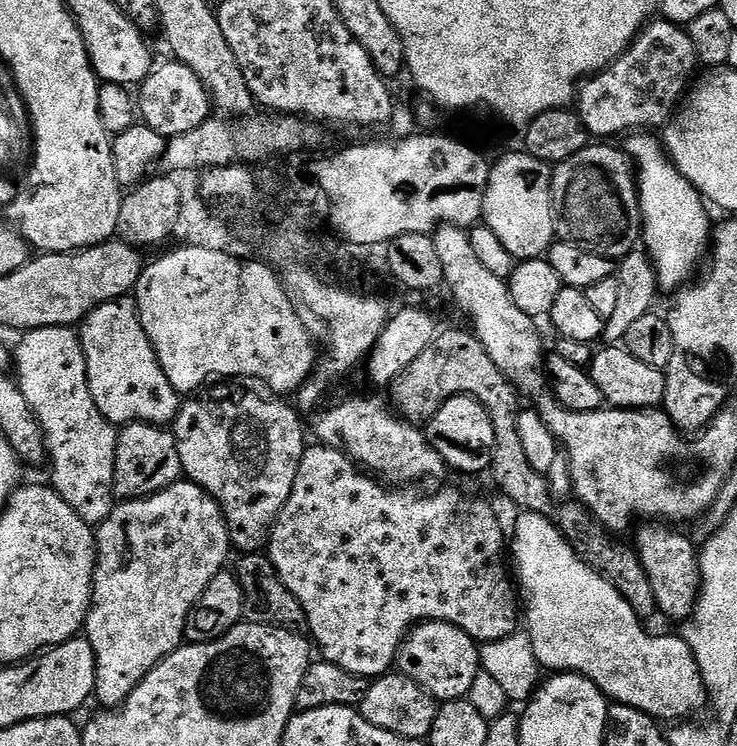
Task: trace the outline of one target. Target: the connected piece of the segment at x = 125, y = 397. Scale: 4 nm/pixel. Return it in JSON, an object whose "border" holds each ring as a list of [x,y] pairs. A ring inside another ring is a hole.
{"border":[[[121,298],[98,306],[79,325],[78,335],[81,348],[85,352],[90,394],[93,395],[98,410],[108,419],[109,423],[115,426],[125,424],[168,426],[175,421],[176,415],[180,413],[182,396],[181,393],[174,390],[174,386],[170,386],[170,378],[166,378],[158,362],[154,346],[140,321],[140,312],[136,308],[135,299]]]}

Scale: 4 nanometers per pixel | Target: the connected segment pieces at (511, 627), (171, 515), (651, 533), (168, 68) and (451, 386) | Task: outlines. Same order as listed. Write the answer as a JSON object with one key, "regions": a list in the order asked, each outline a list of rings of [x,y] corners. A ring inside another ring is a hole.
{"regions":[[[[323,446],[315,447],[305,447],[304,457],[298,466],[298,478],[294,478],[294,490],[290,490],[290,498],[272,527],[272,535],[269,536],[266,545],[266,555],[272,561],[274,570],[278,570],[282,582],[286,582],[290,594],[298,598],[306,614],[307,631],[319,655],[321,652],[324,655],[321,657],[327,663],[342,666],[342,670],[350,670],[350,674],[355,676],[375,678],[391,673],[396,662],[396,655],[404,645],[409,632],[416,625],[430,620],[441,620],[458,626],[472,640],[486,644],[517,632],[522,624],[522,604],[518,599],[518,588],[510,575],[509,565],[508,568],[504,565],[506,532],[504,536],[504,528],[500,525],[495,510],[486,501],[475,500],[474,497],[467,496],[456,488],[440,488],[429,496],[415,492],[417,489],[412,486],[396,486],[389,490],[381,481],[361,470],[346,453]]],[[[177,482],[152,496],[141,496],[139,500],[126,500],[117,503],[111,514],[100,523],[96,532],[96,573],[92,583],[92,607],[88,610],[86,621],[86,638],[94,650],[94,658],[96,659],[94,700],[95,703],[100,703],[101,709],[115,710],[119,708],[125,698],[139,686],[142,678],[146,678],[146,674],[150,674],[150,670],[154,670],[154,666],[158,666],[171,652],[175,652],[185,643],[184,627],[188,621],[190,610],[196,605],[198,598],[202,598],[206,586],[210,586],[213,578],[219,572],[225,571],[227,564],[224,563],[228,560],[228,552],[230,553],[228,527],[218,502],[206,490],[202,490],[197,484],[191,482]]],[[[664,522],[649,523],[649,528],[644,528],[636,536],[634,547],[640,555],[642,566],[650,578],[650,586],[654,586],[654,598],[659,615],[669,616],[672,620],[683,622],[696,610],[696,601],[700,594],[700,561],[698,548],[695,543],[683,531],[675,532],[675,527]]],[[[179,62],[157,63],[152,73],[138,86],[138,116],[150,130],[158,130],[165,138],[186,134],[202,126],[213,115],[212,99],[208,97],[206,86],[190,70],[190,66]]],[[[452,328],[449,332],[441,331],[394,378],[390,386],[392,392],[391,407],[397,416],[405,419],[410,424],[417,426],[427,425],[429,420],[442,410],[442,406],[450,398],[455,396],[469,396],[478,402],[490,414],[490,422],[494,426],[494,454],[492,455],[492,467],[490,477],[496,483],[496,488],[508,500],[517,504],[517,509],[525,512],[543,512],[552,514],[558,507],[557,501],[553,499],[551,488],[548,485],[545,473],[534,470],[526,458],[526,450],[522,450],[522,437],[518,435],[518,418],[522,411],[522,397],[516,388],[494,366],[494,358],[486,354],[486,346],[476,337],[475,332],[460,328]]]]}

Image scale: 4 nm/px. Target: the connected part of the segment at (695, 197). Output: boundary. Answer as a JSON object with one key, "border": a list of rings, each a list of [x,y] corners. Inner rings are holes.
{"border":[[[644,130],[637,131],[623,141],[625,144],[622,144],[622,148],[634,165],[640,190],[643,247],[656,267],[660,288],[672,294],[685,287],[697,275],[702,261],[709,255],[714,224],[708,221],[709,209],[699,190],[672,165],[663,143],[652,136],[655,135]]]}

